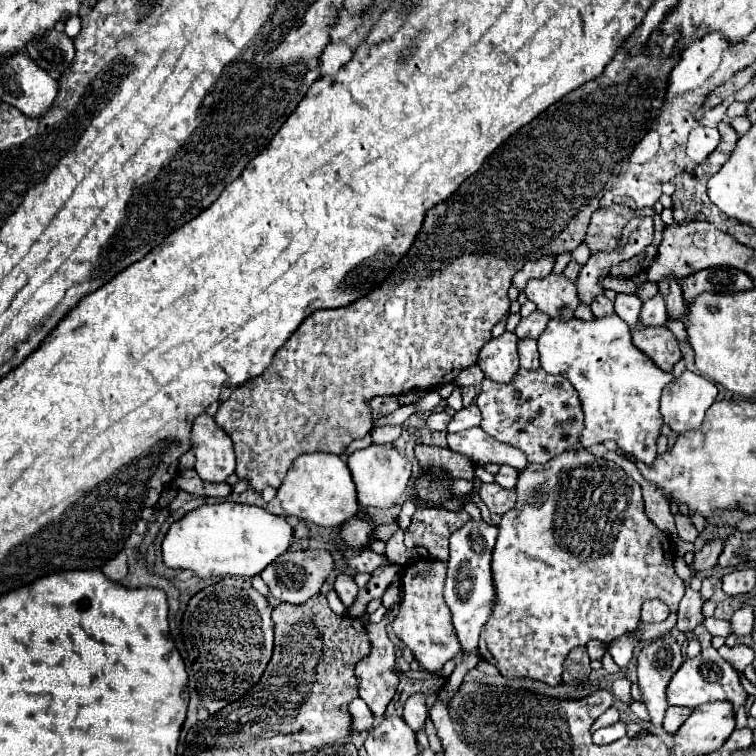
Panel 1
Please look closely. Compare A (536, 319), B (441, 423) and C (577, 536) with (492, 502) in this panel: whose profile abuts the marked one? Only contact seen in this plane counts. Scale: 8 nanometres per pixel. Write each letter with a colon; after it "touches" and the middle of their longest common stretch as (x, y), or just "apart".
A: apart
B: apart
C: touches (514, 503)

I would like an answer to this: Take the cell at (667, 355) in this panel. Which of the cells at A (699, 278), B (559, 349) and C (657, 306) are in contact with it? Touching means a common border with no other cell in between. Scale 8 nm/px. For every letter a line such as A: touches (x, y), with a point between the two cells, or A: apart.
A: apart
B: touches (647, 354)
C: touches (651, 325)

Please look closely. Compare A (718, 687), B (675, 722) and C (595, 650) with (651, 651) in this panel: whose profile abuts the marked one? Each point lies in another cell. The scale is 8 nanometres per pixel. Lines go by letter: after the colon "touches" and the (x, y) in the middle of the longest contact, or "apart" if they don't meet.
A: touches (668, 683)
B: touches (663, 716)
C: apart

